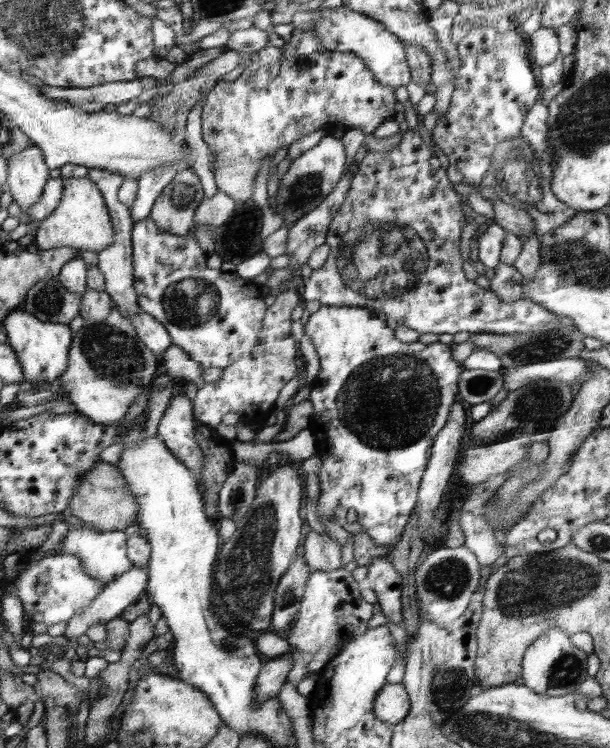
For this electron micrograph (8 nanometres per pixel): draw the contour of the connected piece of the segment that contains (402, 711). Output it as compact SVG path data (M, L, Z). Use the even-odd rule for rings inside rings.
M384 684L375 700L375 714L389 725L402 723L411 712L410 698L402 684Z

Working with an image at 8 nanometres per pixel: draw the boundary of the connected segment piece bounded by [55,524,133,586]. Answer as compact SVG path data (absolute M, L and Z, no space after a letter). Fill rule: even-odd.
M69 525L68 533L56 546L55 552L78 557L86 567L86 572L106 586L133 566L126 555L127 535L126 531L102 532L92 525Z

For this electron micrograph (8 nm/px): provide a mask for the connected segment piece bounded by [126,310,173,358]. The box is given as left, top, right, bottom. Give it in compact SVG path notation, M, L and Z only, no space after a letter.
M142 310L126 315L136 328L141 342L158 358L173 344L166 327Z

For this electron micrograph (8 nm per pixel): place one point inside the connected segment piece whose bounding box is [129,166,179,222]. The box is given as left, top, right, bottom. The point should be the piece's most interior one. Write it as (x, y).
(150, 185)

